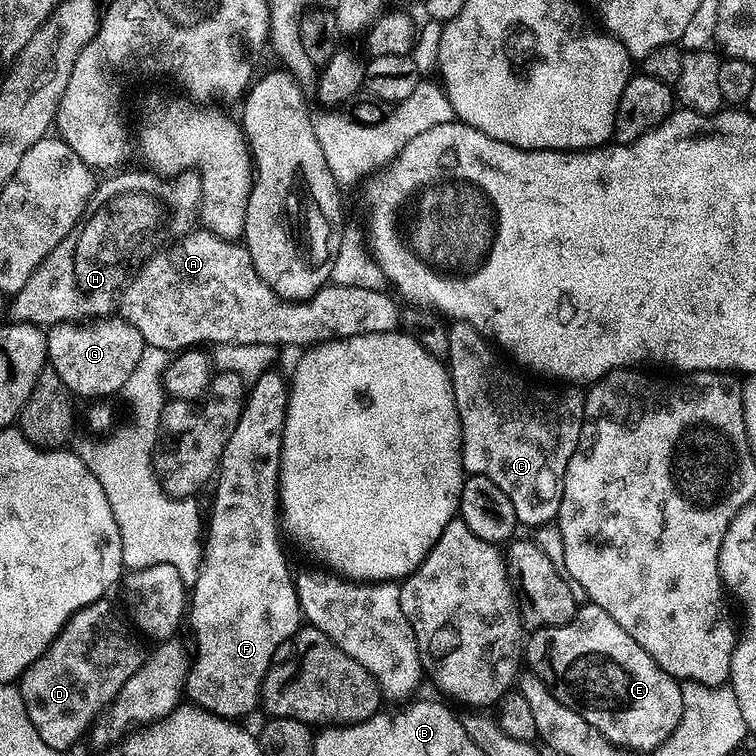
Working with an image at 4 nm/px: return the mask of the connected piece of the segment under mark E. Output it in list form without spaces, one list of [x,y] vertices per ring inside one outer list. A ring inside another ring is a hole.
[[[589,602],[577,607],[576,616],[569,624],[538,628],[531,635],[526,640],[527,667],[529,664],[532,667],[529,669],[547,684],[554,698],[582,714],[611,743],[631,750],[641,748],[646,754],[652,754],[678,726],[683,716],[681,681],[666,674],[666,670],[662,670],[658,662],[654,662],[654,658],[650,658],[650,654],[646,654],[606,610],[602,610],[602,606]]]

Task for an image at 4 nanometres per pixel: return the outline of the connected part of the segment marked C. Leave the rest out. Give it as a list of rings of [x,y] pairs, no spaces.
[[[465,320],[448,324],[446,367],[452,378],[452,389],[460,419],[460,453],[465,473],[485,476],[510,498],[514,514],[521,525],[551,524],[560,509],[566,466],[578,446],[584,425],[585,393],[576,386],[535,388],[516,372],[511,372],[496,357],[497,349]]]

